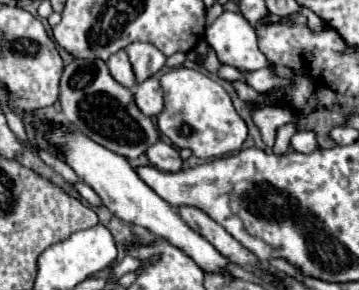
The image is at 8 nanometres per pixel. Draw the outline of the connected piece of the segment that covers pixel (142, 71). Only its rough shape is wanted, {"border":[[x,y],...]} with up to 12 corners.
{"border":[[152,44],[126,46],[138,84],[158,74],[166,56]]}

